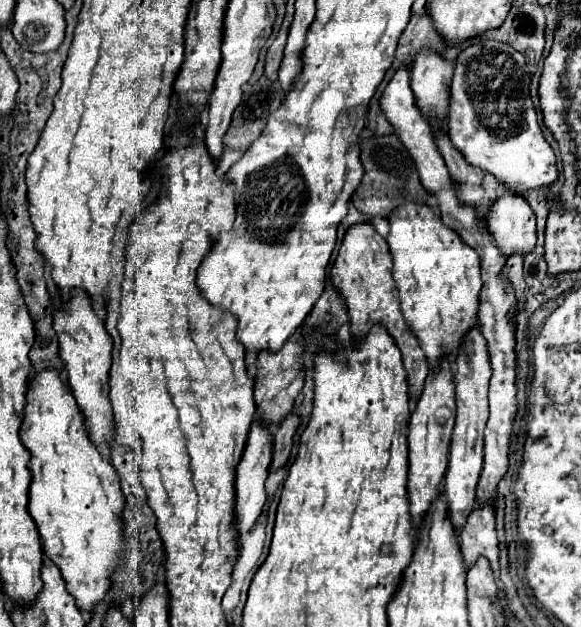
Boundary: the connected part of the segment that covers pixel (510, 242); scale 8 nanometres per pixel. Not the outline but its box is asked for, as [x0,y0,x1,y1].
[487,183,537,257]

